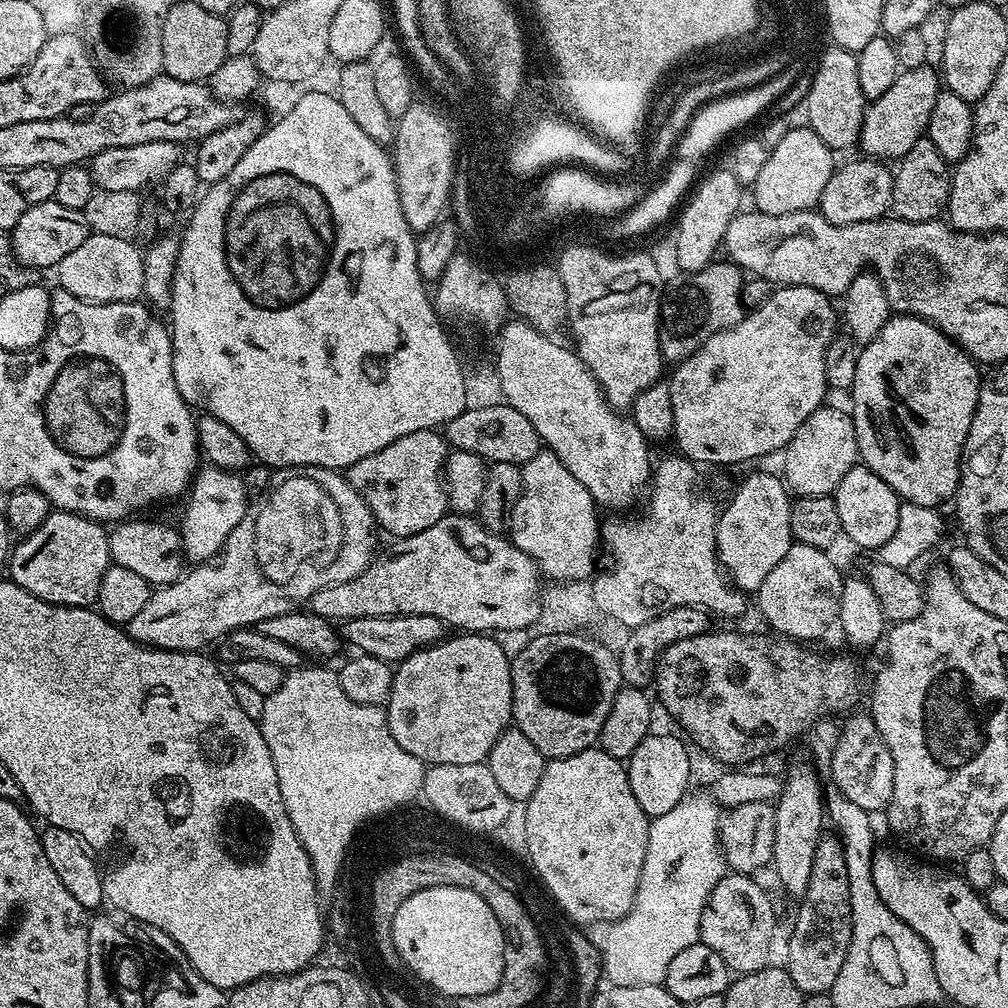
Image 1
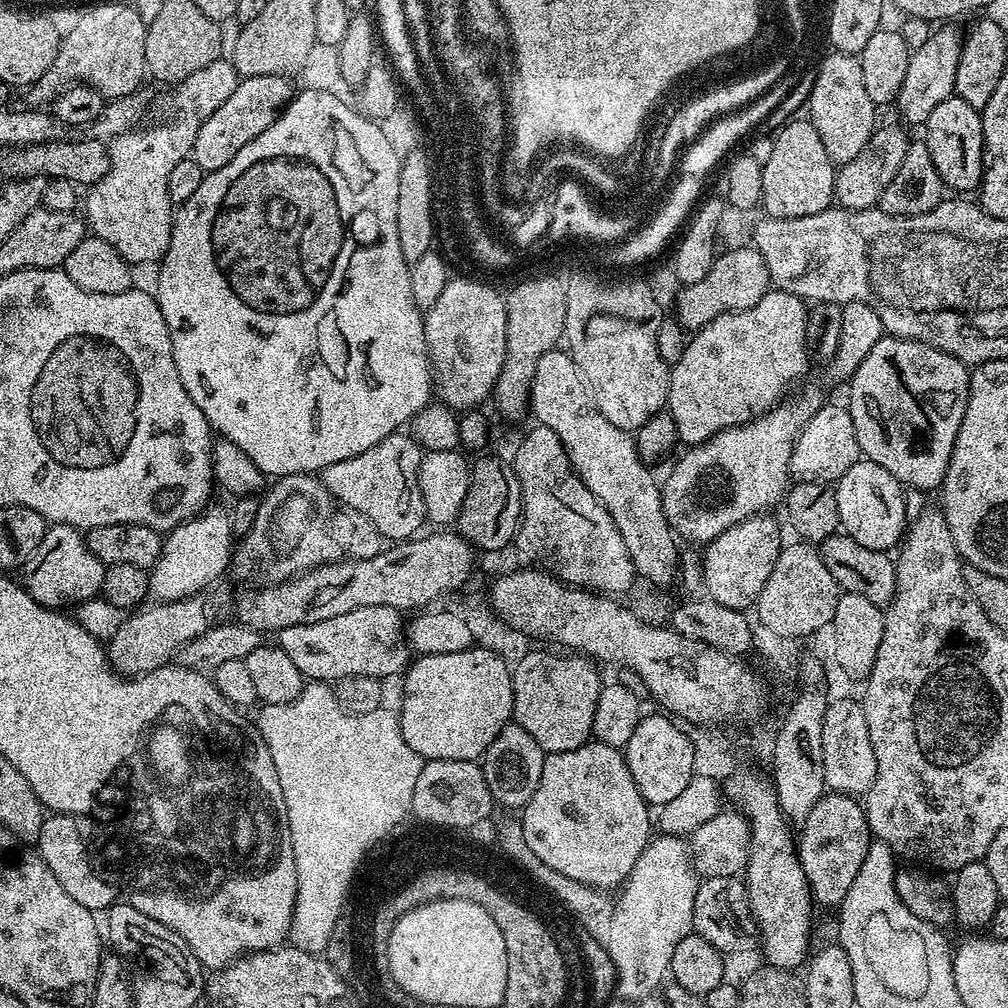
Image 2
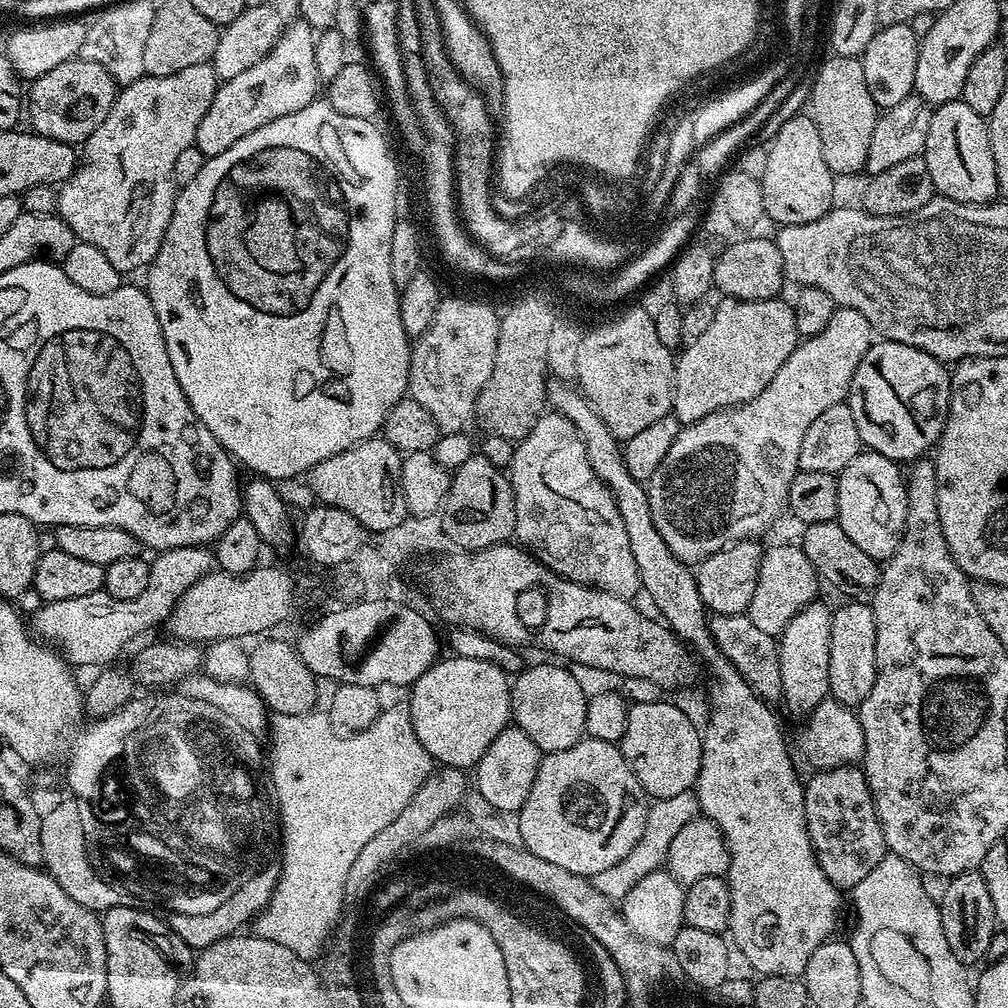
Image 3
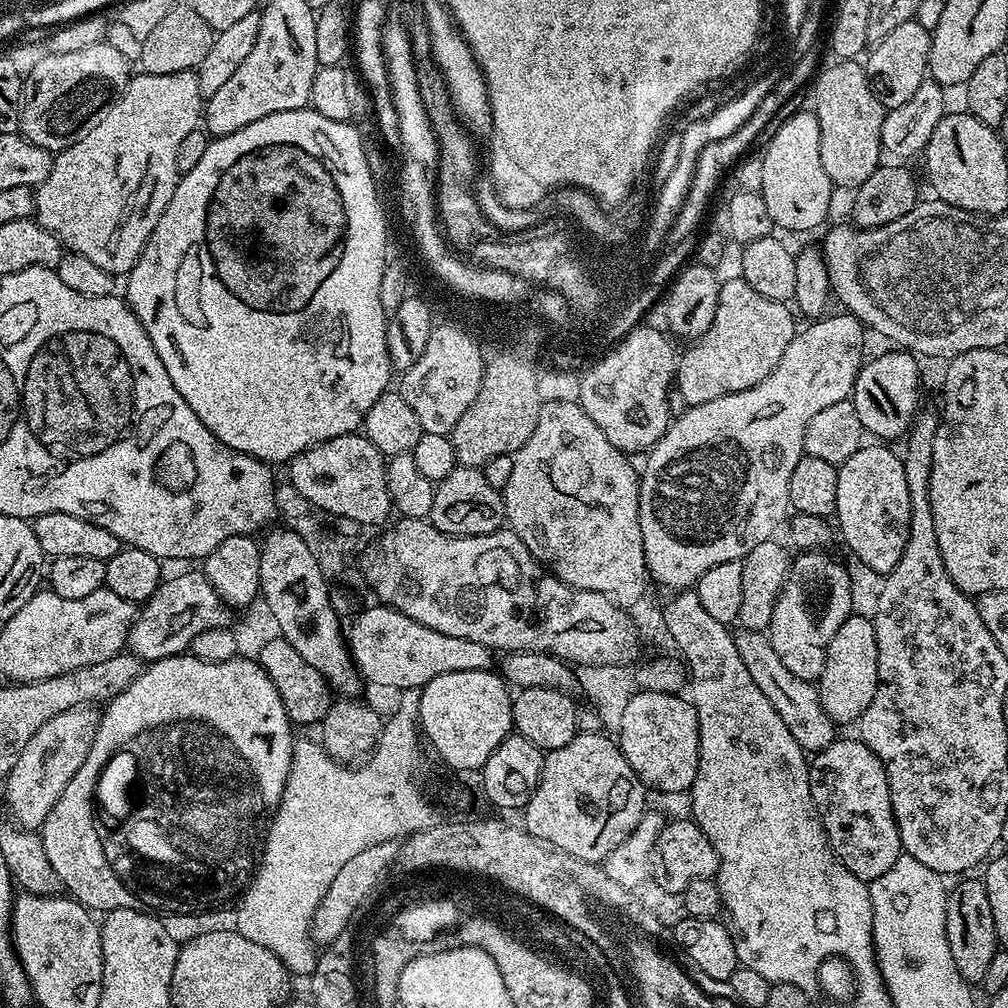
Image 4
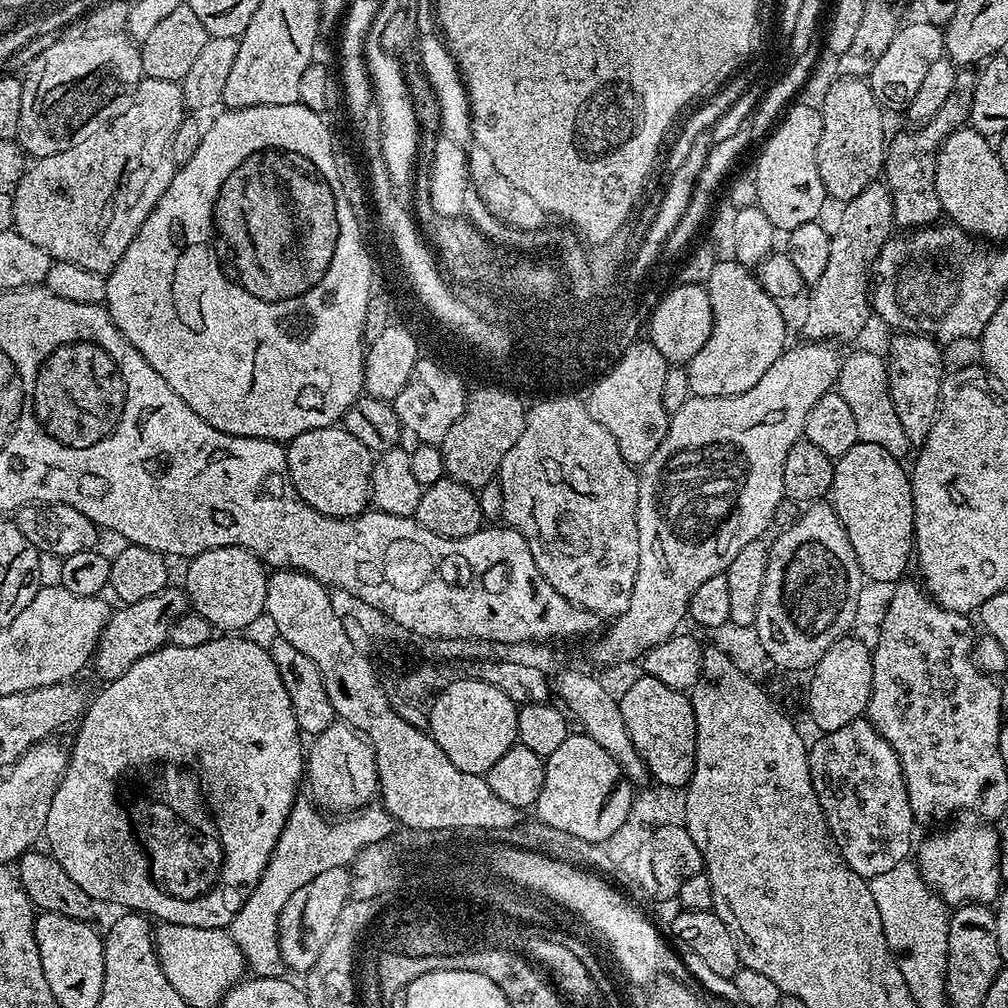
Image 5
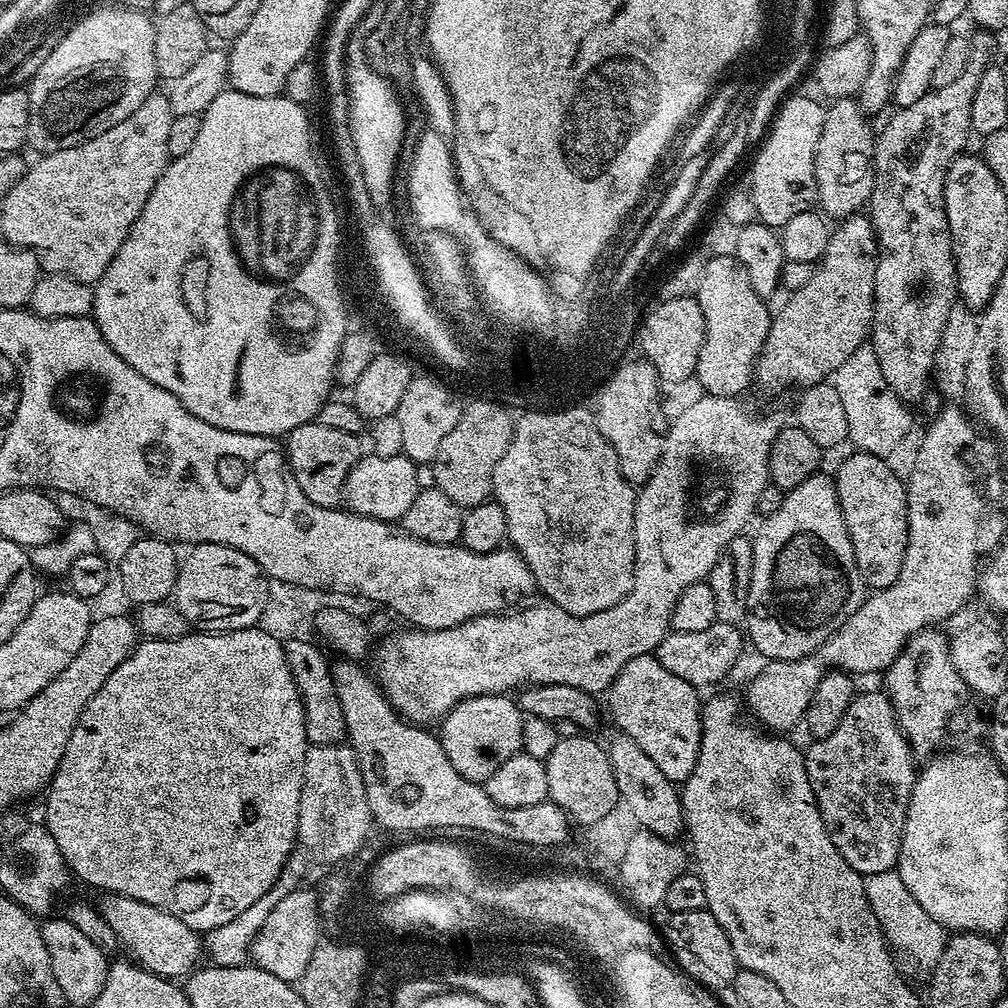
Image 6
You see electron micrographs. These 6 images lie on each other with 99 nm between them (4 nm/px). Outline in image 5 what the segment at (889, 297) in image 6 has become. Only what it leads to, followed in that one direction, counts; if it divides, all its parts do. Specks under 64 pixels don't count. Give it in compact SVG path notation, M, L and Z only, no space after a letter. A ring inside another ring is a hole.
M957 71L954 90L948 95L946 102L942 102L938 114L919 126L912 126L909 132L900 132L893 140L891 137L887 141L882 180L892 195L892 219L897 229L915 230L931 226L941 219L940 199L936 189L936 155L951 132L957 132L968 124L975 85L975 71ZM896 334L886 353L888 396L912 446L919 446L930 434L940 409L940 391L946 375L945 353L931 336Z

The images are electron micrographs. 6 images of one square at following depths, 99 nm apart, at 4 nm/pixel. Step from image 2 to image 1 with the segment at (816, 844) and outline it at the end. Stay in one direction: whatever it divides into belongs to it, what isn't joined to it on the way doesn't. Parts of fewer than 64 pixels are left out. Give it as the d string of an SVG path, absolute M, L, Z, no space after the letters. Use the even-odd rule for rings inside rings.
M836 834L821 835L818 850L814 850L814 866L810 870L810 886L804 891L799 901L800 909L796 912L796 925L792 928L792 937L788 940L788 961L786 967L790 978L805 997L831 993L834 982L846 962L846 954L852 937L852 907L848 893L848 867L844 857L841 837Z

